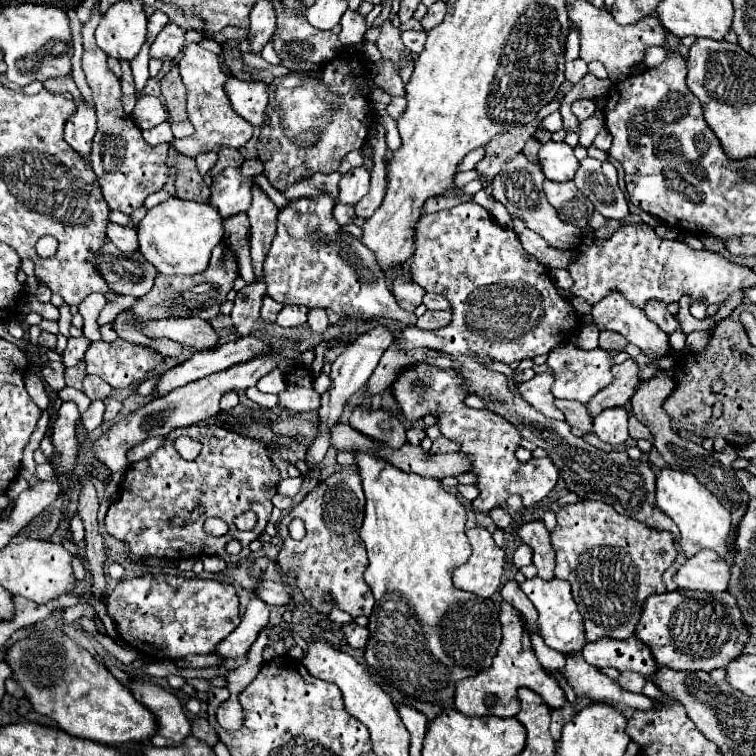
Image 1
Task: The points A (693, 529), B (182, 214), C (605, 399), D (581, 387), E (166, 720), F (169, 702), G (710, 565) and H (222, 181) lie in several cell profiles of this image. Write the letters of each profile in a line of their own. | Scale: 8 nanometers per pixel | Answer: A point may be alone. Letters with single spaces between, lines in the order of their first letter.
A
B
C
D
E F
G
H

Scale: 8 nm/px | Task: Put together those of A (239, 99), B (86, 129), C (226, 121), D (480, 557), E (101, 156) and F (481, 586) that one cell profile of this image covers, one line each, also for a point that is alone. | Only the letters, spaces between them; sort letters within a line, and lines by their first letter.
A
B
C
D F
E

